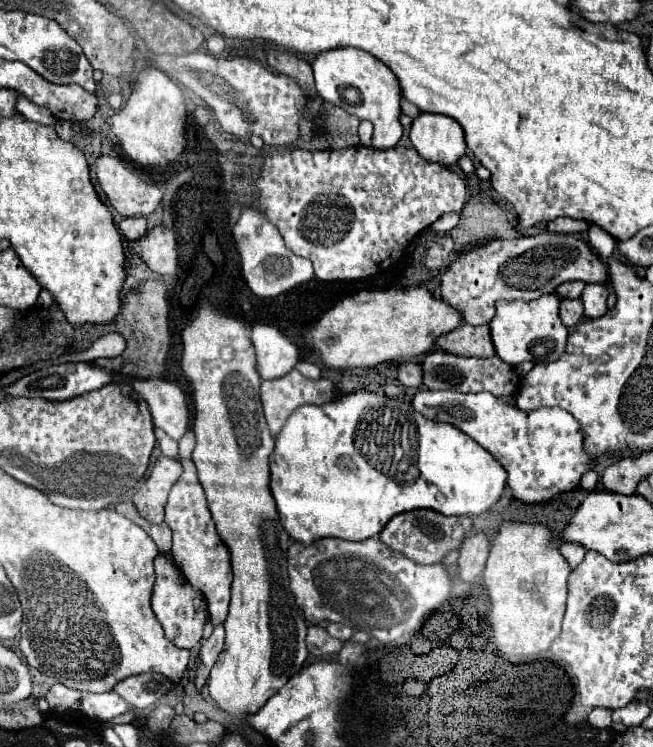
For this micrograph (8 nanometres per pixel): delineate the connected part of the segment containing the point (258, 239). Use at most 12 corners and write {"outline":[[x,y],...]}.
{"outline":[[253,205],[233,227],[253,295],[277,297],[315,277]]}

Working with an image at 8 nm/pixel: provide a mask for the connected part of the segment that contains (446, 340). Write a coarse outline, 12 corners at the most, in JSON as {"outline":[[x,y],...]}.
{"outline":[[461,325],[435,345],[465,357],[495,355],[487,325]]}

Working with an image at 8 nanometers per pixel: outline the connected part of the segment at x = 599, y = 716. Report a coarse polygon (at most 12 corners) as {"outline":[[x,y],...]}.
{"outline":[[591,709],[589,723],[597,729],[611,727],[611,709]]}

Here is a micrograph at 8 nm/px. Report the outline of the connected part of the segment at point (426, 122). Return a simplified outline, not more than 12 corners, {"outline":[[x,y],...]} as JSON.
{"outline":[[415,117],[409,139],[423,159],[455,165],[467,151],[461,125]]}

